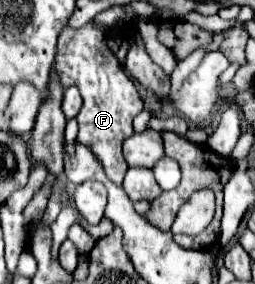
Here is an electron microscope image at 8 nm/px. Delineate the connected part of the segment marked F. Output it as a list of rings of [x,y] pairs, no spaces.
[[[87,23],[80,29],[68,29],[58,37],[56,53],[56,71],[64,87],[76,85],[84,99],[84,105],[78,113],[78,143],[90,147],[104,167],[104,173],[116,185],[122,185],[122,179],[128,171],[128,163],[122,157],[122,141],[134,133],[132,119],[142,111],[142,99],[136,91],[134,81],[126,75],[124,67],[108,49],[107,34],[101,29],[94,29]]]

